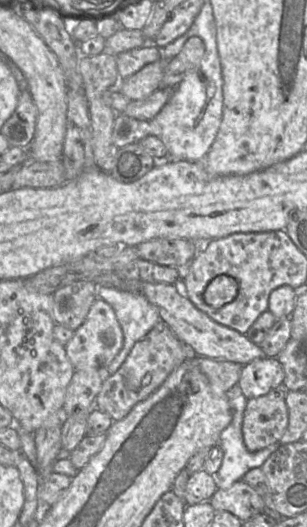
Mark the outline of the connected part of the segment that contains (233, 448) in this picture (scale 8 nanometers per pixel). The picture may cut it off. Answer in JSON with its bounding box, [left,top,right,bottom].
[217,384,281,489]

